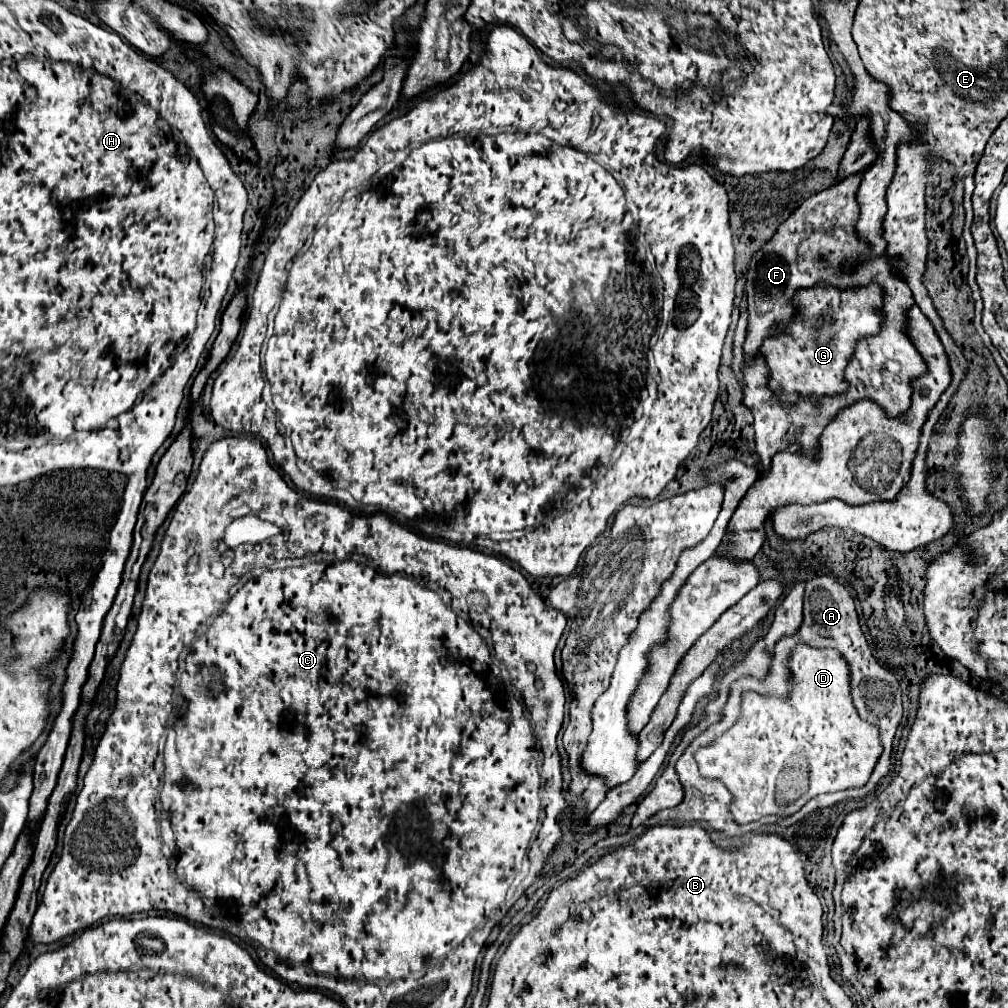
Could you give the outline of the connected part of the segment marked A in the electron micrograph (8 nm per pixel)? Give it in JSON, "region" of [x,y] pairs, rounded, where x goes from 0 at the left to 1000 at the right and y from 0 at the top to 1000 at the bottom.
{"region":[[[811,570],[807,574],[801,576],[799,580],[799,602],[797,602],[797,618],[793,622],[793,626],[785,632],[775,632],[769,642],[767,642],[767,650],[765,650],[765,660],[761,666],[759,674],[745,674],[745,672],[735,672],[731,674],[725,684],[723,684],[723,693],[715,705],[715,715],[721,721],[725,721],[725,717],[729,717],[729,713],[733,713],[733,686],[737,684],[745,684],[745,686],[773,686],[775,689],[781,689],[781,682],[785,682],[785,674],[781,674],[781,662],[777,662],[777,654],[781,654],[781,646],[785,642],[789,642],[789,638],[805,638],[809,642],[828,642],[836,648],[836,652],[844,658],[844,691],[846,697],[852,705],[852,709],[868,709],[868,701],[876,701],[876,709],[872,709],[872,717],[868,717],[874,723],[874,735],[876,735],[876,749],[862,773],[862,777],[854,783],[844,783],[840,785],[840,789],[836,789],[836,793],[846,791],[846,793],[854,793],[858,791],[870,777],[874,771],[878,771],[882,767],[882,751],[884,751],[884,737],[888,731],[888,725],[894,717],[896,711],[896,699],[894,699],[894,682],[890,672],[878,664],[870,652],[864,648],[864,642],[860,640],[860,634],[854,626],[854,618],[852,618],[852,610],[848,604],[848,594],[846,590],[840,586],[838,580],[834,580],[828,572],[824,570]]]}

